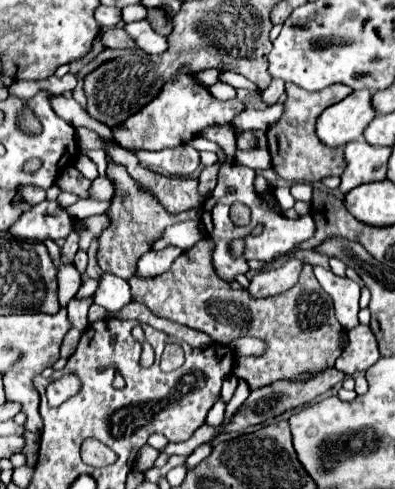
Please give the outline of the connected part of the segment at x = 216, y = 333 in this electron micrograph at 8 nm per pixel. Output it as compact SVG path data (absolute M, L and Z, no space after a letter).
M202 238L182 256L178 256L168 272L146 280L132 276L128 280L132 288L132 300L148 304L150 312L160 318L206 332L218 344L228 344L238 336L264 340L264 356L242 356L240 362L234 364L234 374L244 378L250 390L280 378L308 378L326 366L334 366L334 360L342 352L342 326L334 316L330 296L326 296L312 272L312 264L304 264L298 284L278 296L254 298L248 290L240 290L238 298L238 292L214 274L210 254L212 242Z

